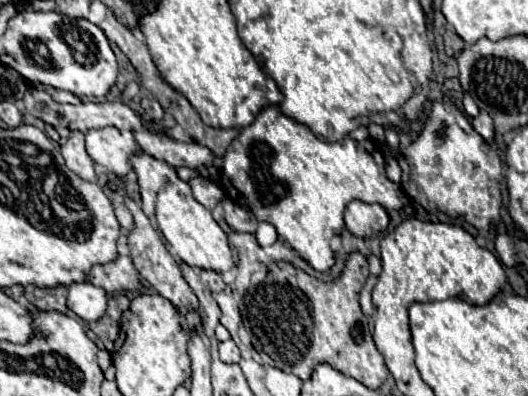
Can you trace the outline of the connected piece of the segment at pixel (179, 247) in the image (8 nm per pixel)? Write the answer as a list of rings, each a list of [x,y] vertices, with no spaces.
[[[140,148],[132,156],[130,162],[132,162],[134,172],[138,174],[142,210],[162,232],[168,252],[184,260],[188,266],[214,270],[214,272],[230,270],[234,266],[234,256],[228,244],[228,236],[216,224],[210,210],[206,210],[200,202],[194,200],[188,182],[180,180],[176,170],[170,164],[146,154]]]

